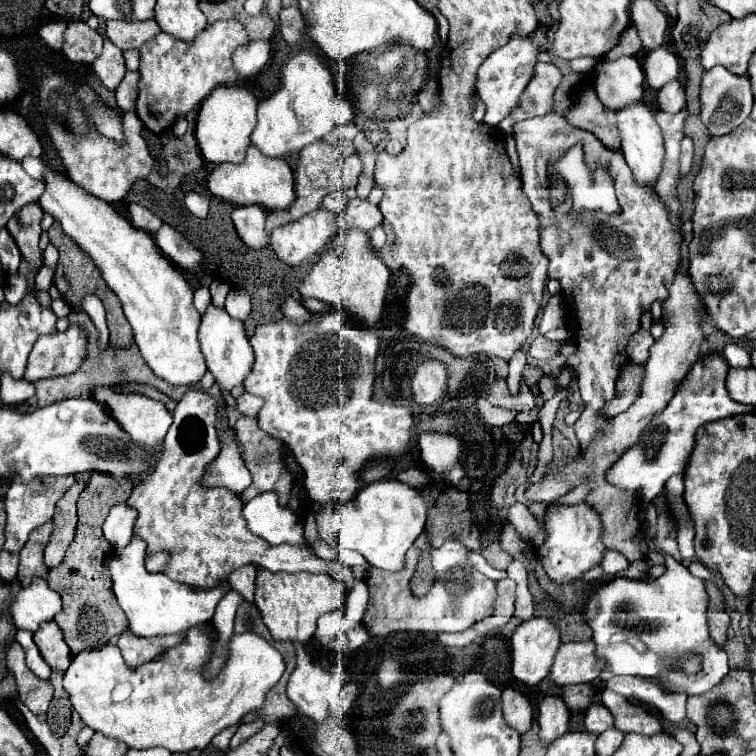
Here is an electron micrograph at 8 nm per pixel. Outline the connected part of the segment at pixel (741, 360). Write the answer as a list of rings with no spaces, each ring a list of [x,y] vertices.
[[[727,344],[725,346],[725,350],[723,350],[723,360],[727,362],[727,366],[729,368],[747,368],[747,366],[751,366],[751,358],[749,358],[749,354],[741,348],[741,346],[737,346],[737,344]]]

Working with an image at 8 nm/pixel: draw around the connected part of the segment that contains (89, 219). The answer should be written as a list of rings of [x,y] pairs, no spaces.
[[[47,168],[45,190],[47,192],[41,196],[39,204],[55,220],[59,220],[65,234],[69,234],[93,258],[93,262],[97,262],[99,270],[103,272],[105,282],[119,296],[127,322],[131,324],[135,342],[141,350],[141,356],[147,362],[147,366],[153,370],[153,374],[163,378],[171,386],[195,388],[199,384],[199,380],[203,378],[203,374],[207,372],[207,368],[205,368],[205,360],[203,360],[203,354],[201,354],[199,342],[197,342],[201,314],[193,306],[193,290],[187,284],[187,280],[183,278],[183,274],[167,258],[163,258],[159,254],[151,234],[133,228],[131,222],[127,218],[119,216],[107,202],[87,194],[81,186],[71,182],[65,174],[55,172],[53,168]]]

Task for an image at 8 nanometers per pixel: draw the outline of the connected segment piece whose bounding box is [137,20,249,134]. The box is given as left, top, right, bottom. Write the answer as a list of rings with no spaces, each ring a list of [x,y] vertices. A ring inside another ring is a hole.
[[[219,20],[205,28],[205,34],[197,42],[179,42],[169,38],[169,34],[159,34],[153,42],[147,42],[141,52],[141,82],[137,98],[137,114],[143,124],[159,134],[175,122],[179,114],[187,114],[191,108],[199,106],[213,88],[223,84],[235,84],[237,74],[231,66],[231,54],[237,46],[249,40],[245,28],[237,20]]]

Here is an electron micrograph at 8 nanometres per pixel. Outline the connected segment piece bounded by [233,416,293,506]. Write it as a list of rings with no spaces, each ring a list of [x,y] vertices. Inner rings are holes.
[[[239,418],[237,424],[233,426],[241,446],[243,446],[243,454],[245,454],[245,464],[253,476],[253,484],[239,494],[241,502],[247,502],[249,498],[255,498],[259,496],[261,492],[275,492],[279,494],[279,504],[281,506],[287,506],[289,504],[289,494],[291,494],[291,482],[293,482],[293,476],[291,472],[287,470],[283,458],[281,458],[281,448],[283,448],[283,442],[267,436],[259,426],[257,426],[257,420],[255,418]]]

